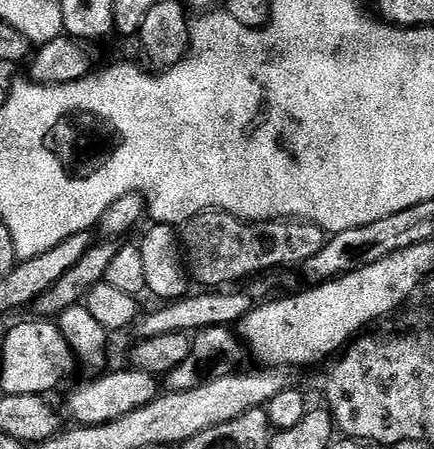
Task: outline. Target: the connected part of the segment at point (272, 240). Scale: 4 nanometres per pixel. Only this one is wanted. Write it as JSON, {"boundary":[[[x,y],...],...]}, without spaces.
{"boundary":[[[208,210],[190,218],[181,226],[181,245],[183,257],[187,263],[187,273],[200,282],[203,288],[227,288],[237,284],[241,278],[261,274],[265,270],[279,270],[282,266],[300,267],[316,252],[321,252],[325,241],[325,232],[316,222],[302,220],[276,220],[274,222],[245,222],[242,218],[225,214],[222,210]]]}

